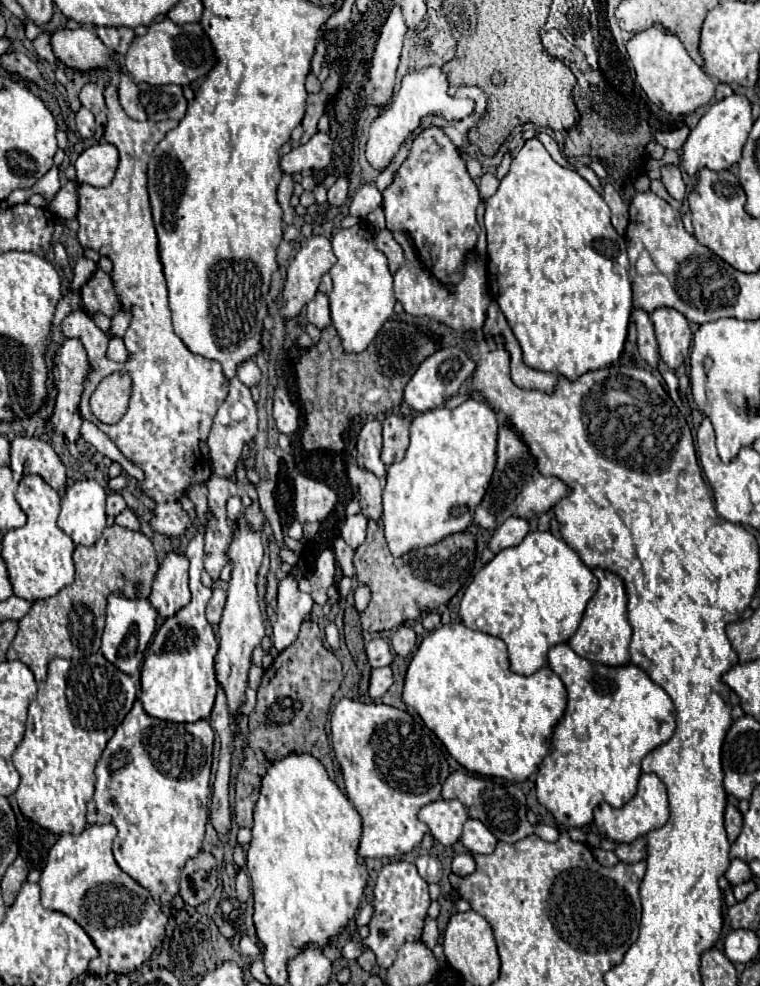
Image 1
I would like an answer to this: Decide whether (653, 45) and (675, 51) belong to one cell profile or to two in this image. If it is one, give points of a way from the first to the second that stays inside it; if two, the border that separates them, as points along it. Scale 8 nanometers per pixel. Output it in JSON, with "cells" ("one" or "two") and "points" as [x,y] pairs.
{"cells":"one","points":[[660,61]]}

